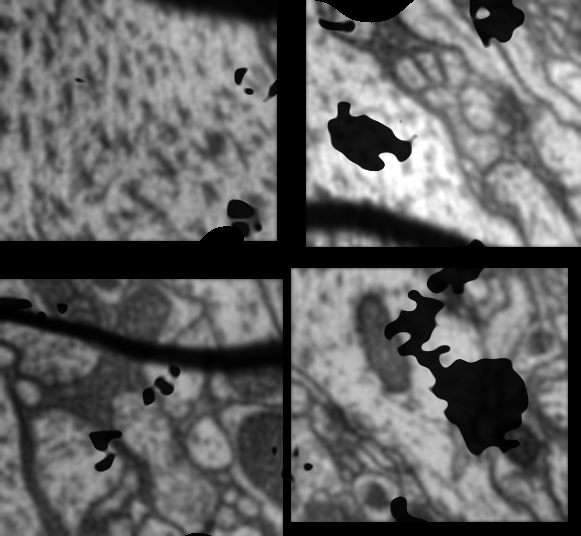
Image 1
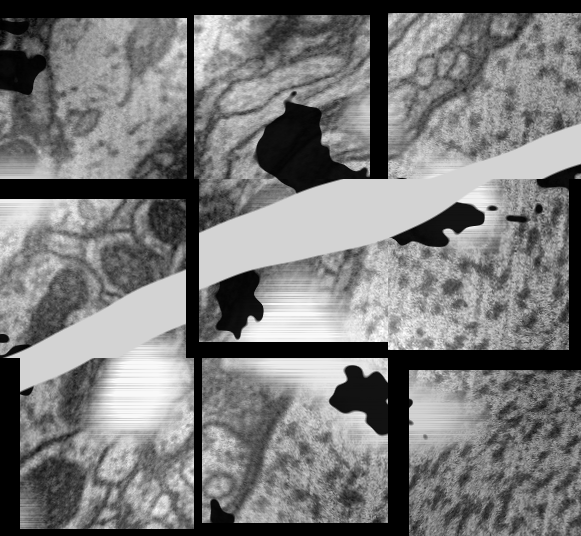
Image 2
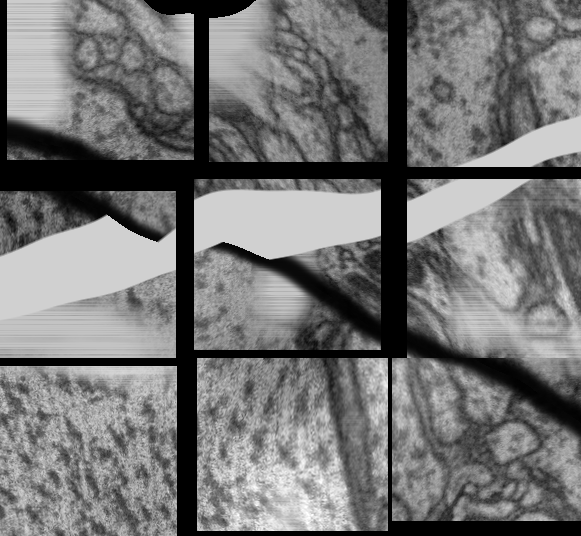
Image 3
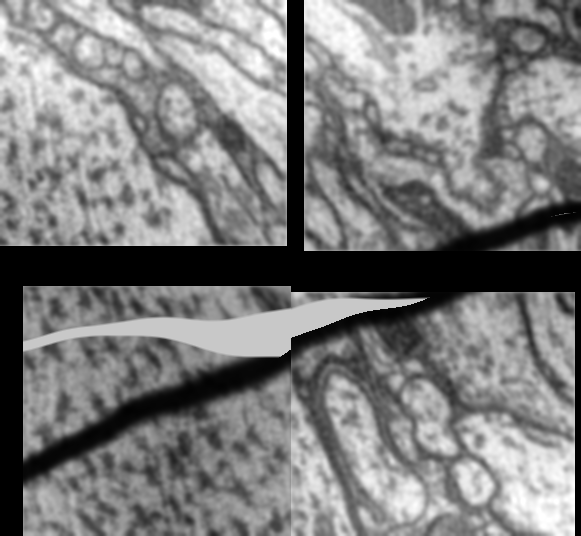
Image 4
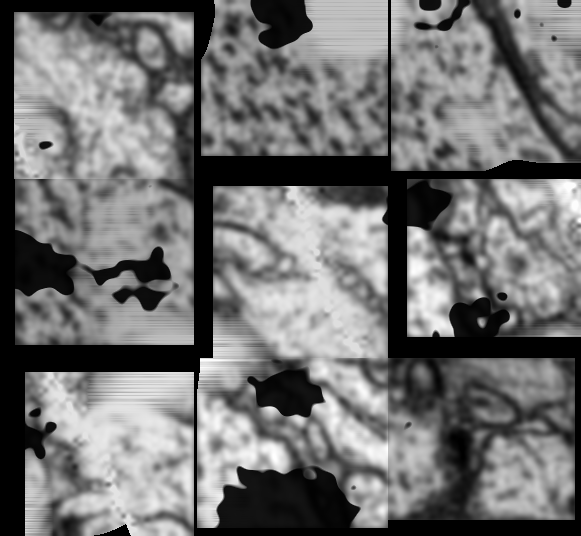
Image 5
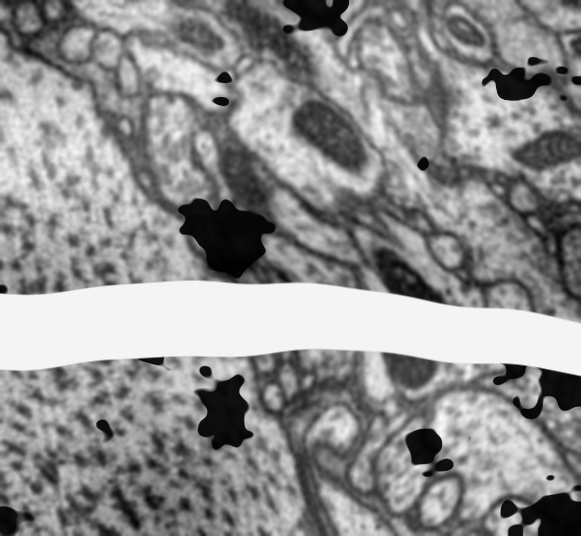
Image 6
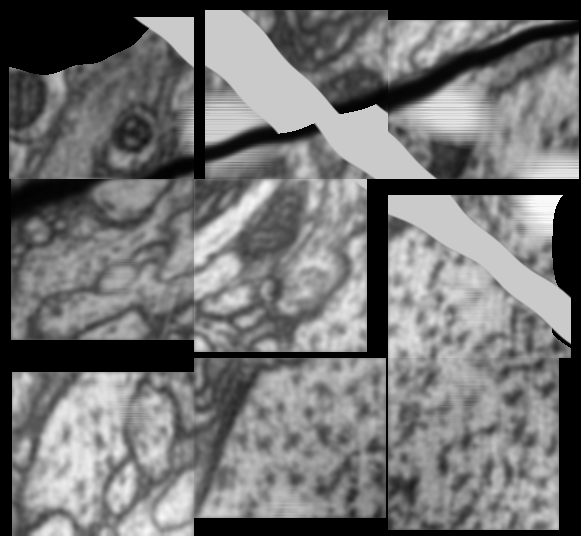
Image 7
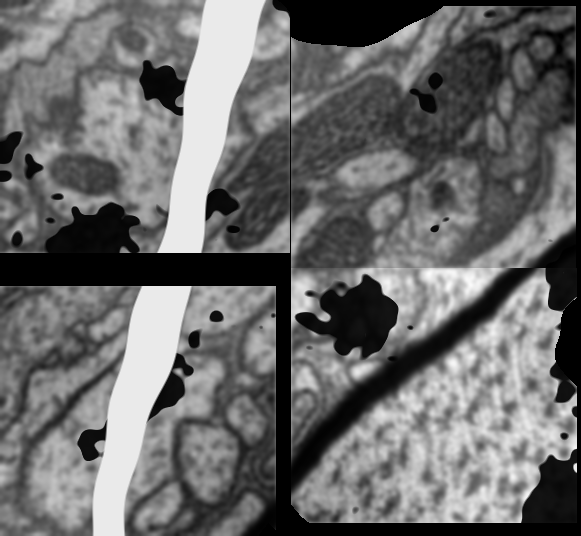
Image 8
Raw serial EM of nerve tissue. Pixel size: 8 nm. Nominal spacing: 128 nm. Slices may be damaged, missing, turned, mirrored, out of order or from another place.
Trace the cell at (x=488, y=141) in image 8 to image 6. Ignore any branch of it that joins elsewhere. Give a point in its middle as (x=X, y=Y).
(x=128, y=79)

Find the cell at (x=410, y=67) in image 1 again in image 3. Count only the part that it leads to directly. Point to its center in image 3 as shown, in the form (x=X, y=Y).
(x=86, y=54)

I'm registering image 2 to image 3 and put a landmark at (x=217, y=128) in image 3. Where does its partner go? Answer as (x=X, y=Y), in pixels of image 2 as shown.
(x=334, y=144)

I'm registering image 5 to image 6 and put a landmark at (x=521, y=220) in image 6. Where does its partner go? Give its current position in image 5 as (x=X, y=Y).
(x=148, y=98)

